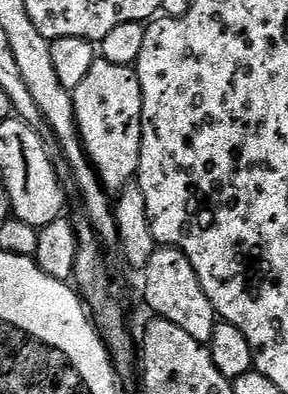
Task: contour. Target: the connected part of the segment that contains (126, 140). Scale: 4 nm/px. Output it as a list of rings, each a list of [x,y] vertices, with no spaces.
[[[95,58],[92,69],[80,85],[72,92],[74,96],[74,116],[78,126],[78,137],[86,156],[98,173],[98,179],[103,187],[111,193],[119,193],[129,184],[135,182],[140,165],[140,145],[142,144],[142,90],[138,73],[134,67],[112,65],[112,61]]]

